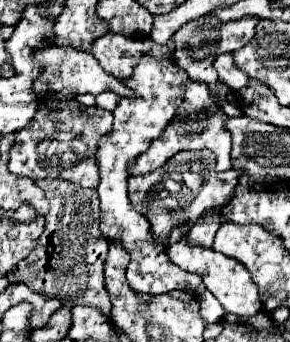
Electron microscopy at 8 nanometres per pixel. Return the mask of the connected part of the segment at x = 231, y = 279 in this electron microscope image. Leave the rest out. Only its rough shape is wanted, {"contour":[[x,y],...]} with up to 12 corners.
{"contour":[[172,231],[168,257],[200,275],[228,313],[262,309],[248,269]]}

